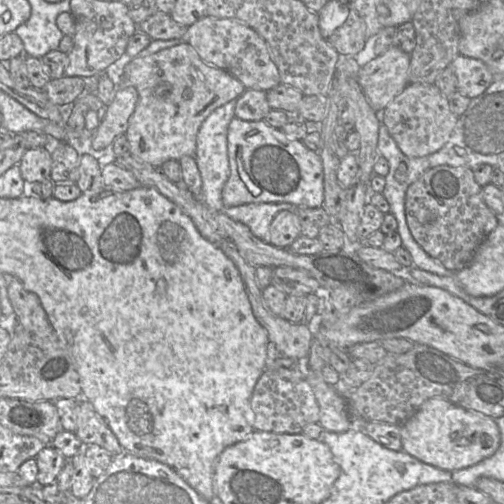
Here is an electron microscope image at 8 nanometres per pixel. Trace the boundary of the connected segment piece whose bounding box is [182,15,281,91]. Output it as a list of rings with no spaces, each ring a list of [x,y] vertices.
[[[206,15],[187,27],[182,40],[191,45],[205,63],[227,71],[246,89],[267,91],[281,83],[266,42],[256,31],[243,23]]]

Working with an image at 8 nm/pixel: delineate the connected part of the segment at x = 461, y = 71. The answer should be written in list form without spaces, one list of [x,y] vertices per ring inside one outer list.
[[[461,54],[450,66],[457,77],[457,91],[470,99],[481,95],[496,77],[483,61]]]

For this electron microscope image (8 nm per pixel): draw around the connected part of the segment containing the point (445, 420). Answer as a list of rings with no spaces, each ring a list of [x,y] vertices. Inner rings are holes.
[[[443,397],[426,400],[401,425],[402,450],[420,461],[450,472],[477,464],[499,448],[501,435],[494,418],[453,404]]]

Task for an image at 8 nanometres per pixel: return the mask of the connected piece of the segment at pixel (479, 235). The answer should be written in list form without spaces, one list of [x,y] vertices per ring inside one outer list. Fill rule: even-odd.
[[[447,165],[429,169],[408,187],[405,215],[415,241],[451,271],[467,266],[481,243],[500,223],[500,217],[486,205],[473,170]]]

